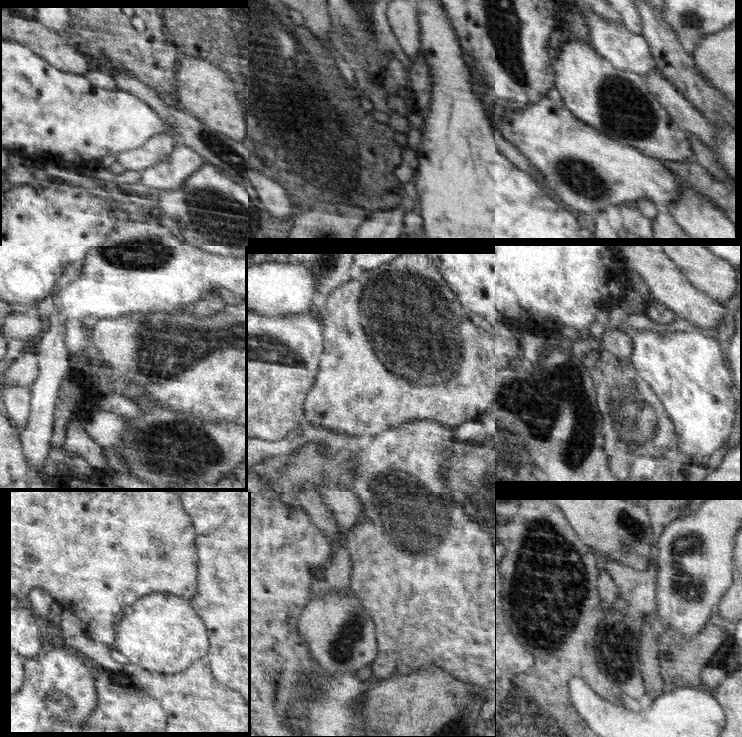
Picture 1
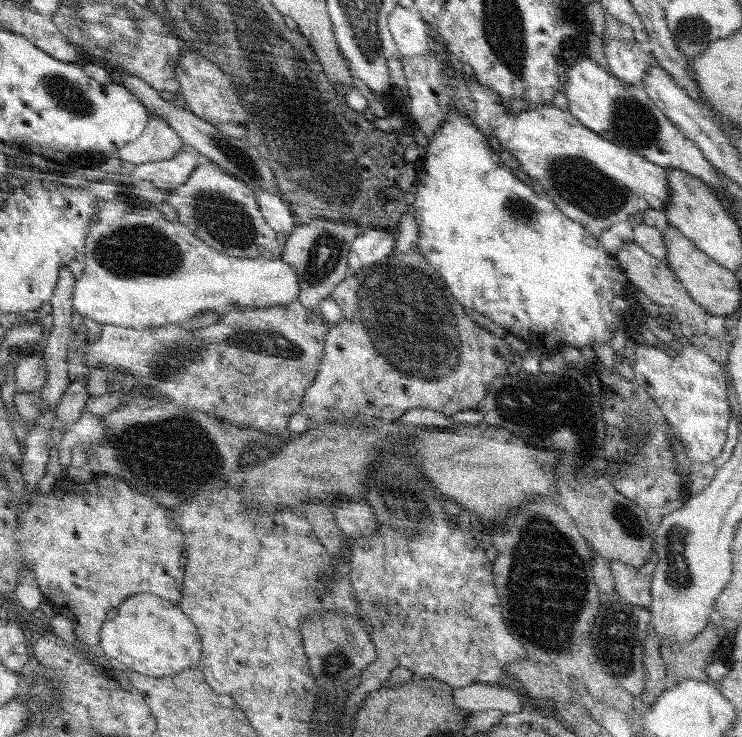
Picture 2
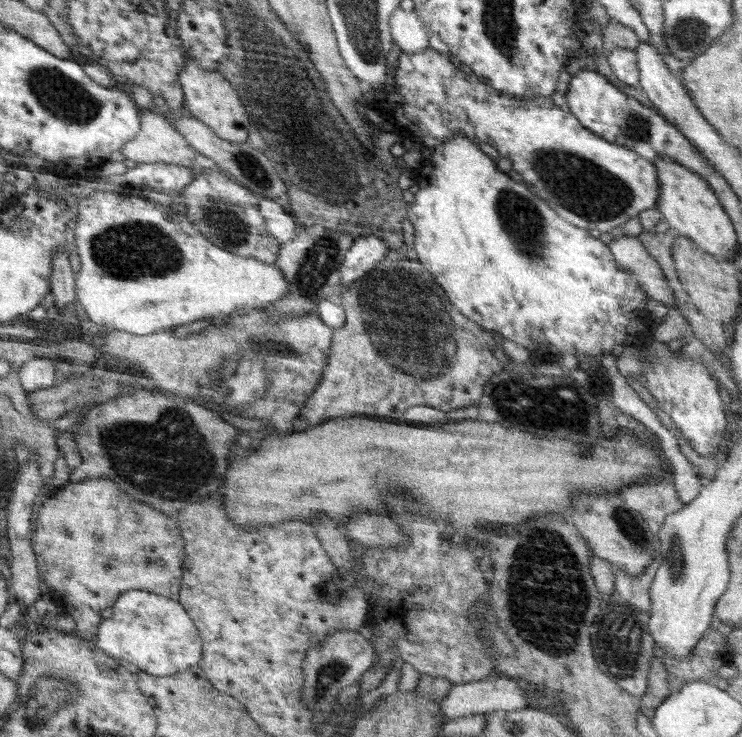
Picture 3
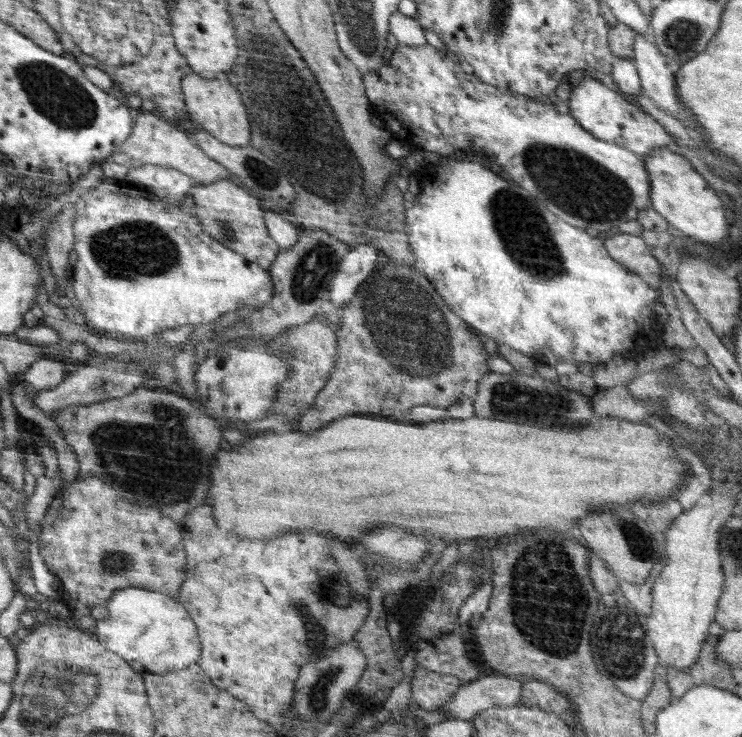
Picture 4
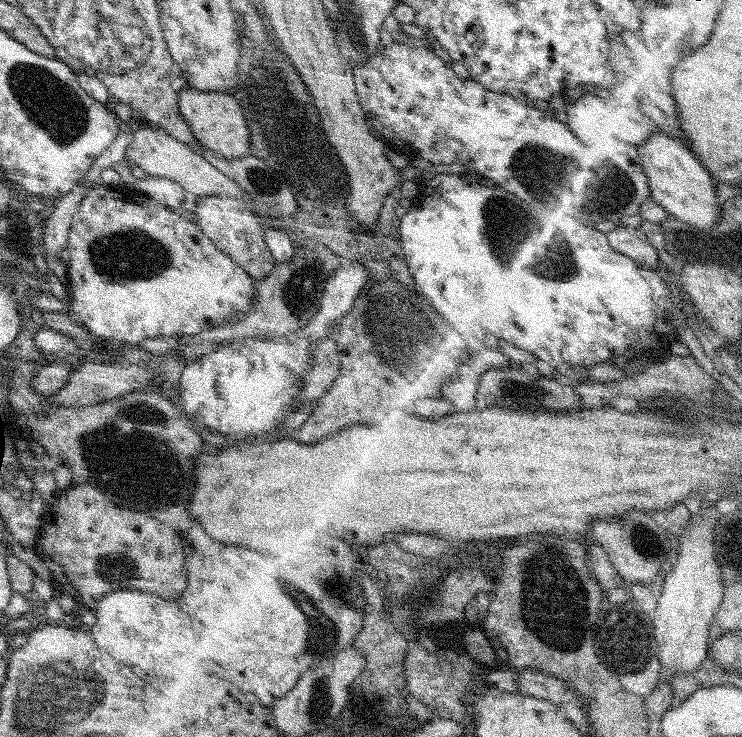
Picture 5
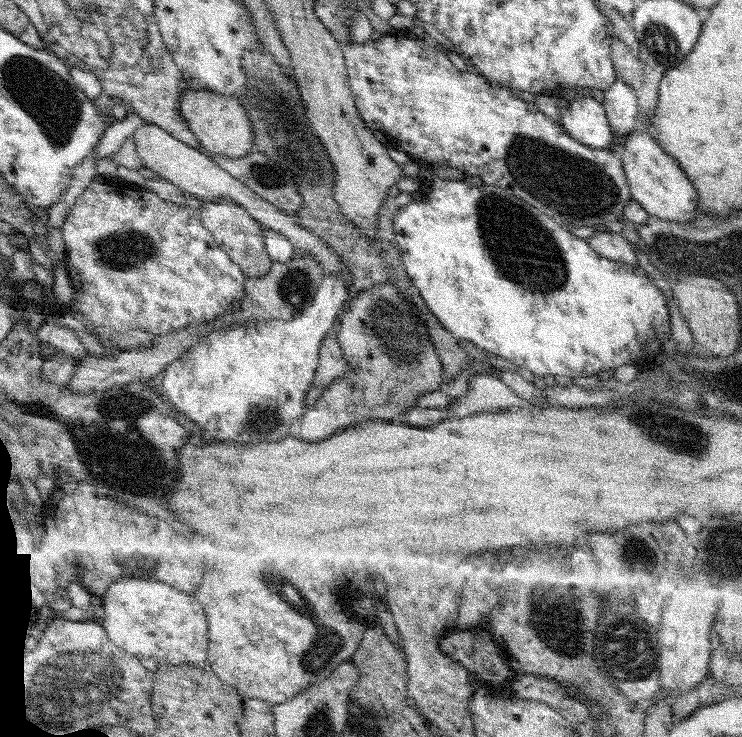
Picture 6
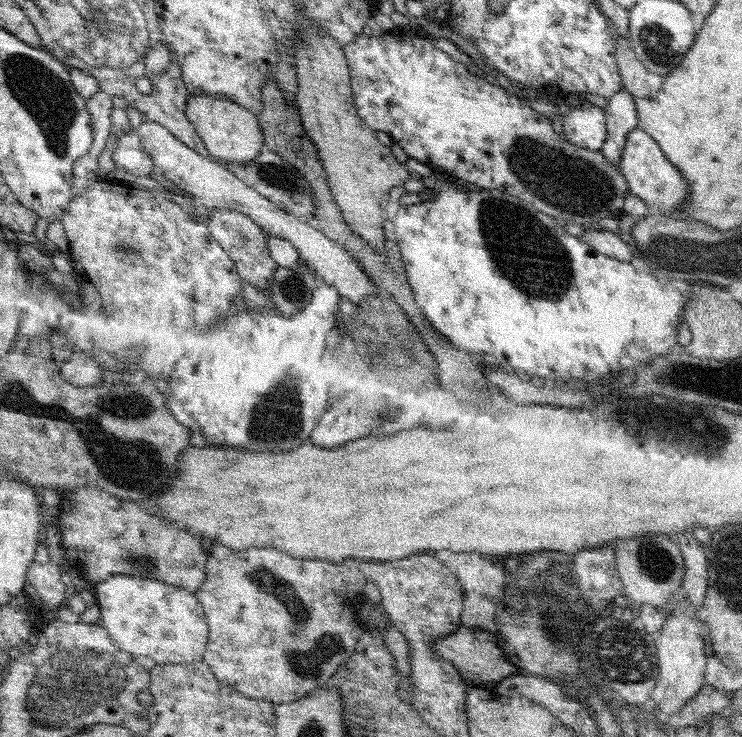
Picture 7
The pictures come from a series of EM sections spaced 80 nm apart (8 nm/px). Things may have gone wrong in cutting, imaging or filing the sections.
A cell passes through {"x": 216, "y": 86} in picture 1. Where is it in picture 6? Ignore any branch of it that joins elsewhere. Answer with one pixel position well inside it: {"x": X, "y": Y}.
{"x": 220, "y": 121}

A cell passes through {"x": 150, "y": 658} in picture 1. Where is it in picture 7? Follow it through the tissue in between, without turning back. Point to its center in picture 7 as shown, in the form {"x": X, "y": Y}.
{"x": 151, "y": 618}

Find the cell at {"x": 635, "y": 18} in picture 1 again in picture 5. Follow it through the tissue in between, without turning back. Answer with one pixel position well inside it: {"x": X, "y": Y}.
{"x": 617, "y": 3}

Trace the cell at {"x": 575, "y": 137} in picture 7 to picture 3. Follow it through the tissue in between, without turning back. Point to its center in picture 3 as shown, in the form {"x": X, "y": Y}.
{"x": 619, "y": 118}

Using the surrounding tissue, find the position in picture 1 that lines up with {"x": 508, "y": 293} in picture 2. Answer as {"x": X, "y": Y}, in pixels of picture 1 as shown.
{"x": 505, "y": 282}

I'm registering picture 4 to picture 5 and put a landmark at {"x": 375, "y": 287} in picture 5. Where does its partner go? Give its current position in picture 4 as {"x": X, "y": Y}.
{"x": 380, "y": 281}

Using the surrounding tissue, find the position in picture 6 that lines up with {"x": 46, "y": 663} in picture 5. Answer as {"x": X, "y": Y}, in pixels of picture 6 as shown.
{"x": 59, "y": 657}

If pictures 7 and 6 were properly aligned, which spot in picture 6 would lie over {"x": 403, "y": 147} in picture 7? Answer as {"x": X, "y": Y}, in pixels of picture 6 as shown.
{"x": 401, "y": 148}

